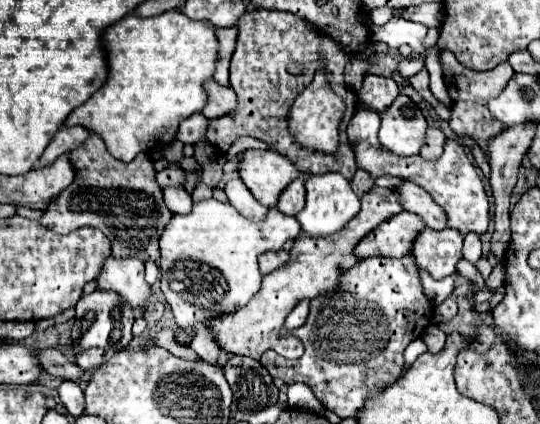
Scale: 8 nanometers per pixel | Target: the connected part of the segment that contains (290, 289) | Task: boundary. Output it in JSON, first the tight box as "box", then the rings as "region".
{"box":[210,187,402,359],"region":[[[374,187],[362,197],[360,213],[344,229],[340,229],[340,233],[328,237],[308,237],[300,233],[294,241],[294,247],[290,249],[288,263],[264,275],[260,291],[250,299],[246,307],[236,309],[234,313],[228,315],[220,315],[210,321],[218,345],[228,353],[250,355],[254,359],[260,359],[262,353],[268,349],[276,351],[287,359],[300,358],[304,353],[302,342],[292,335],[280,336],[280,329],[286,315],[302,299],[314,299],[320,293],[336,291],[340,285],[340,275],[348,273],[348,269],[352,269],[358,263],[354,255],[354,247],[358,245],[358,241],[362,241],[380,223],[384,223],[386,219],[398,213],[402,213],[402,205],[396,189]]]}

